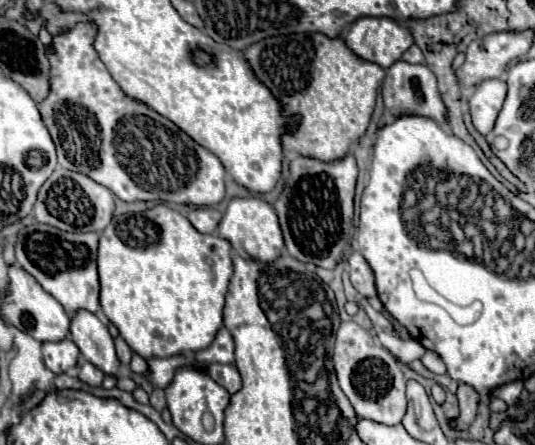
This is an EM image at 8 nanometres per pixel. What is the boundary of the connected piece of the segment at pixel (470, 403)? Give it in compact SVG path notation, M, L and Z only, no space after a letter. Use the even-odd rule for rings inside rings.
M459 385L457 399L459 399L461 415L459 415L459 419L455 421L455 427L459 427L459 429L467 429L467 427L471 425L471 421L475 419L477 403L479 403L479 395L477 395L473 389L469 389L469 385Z

